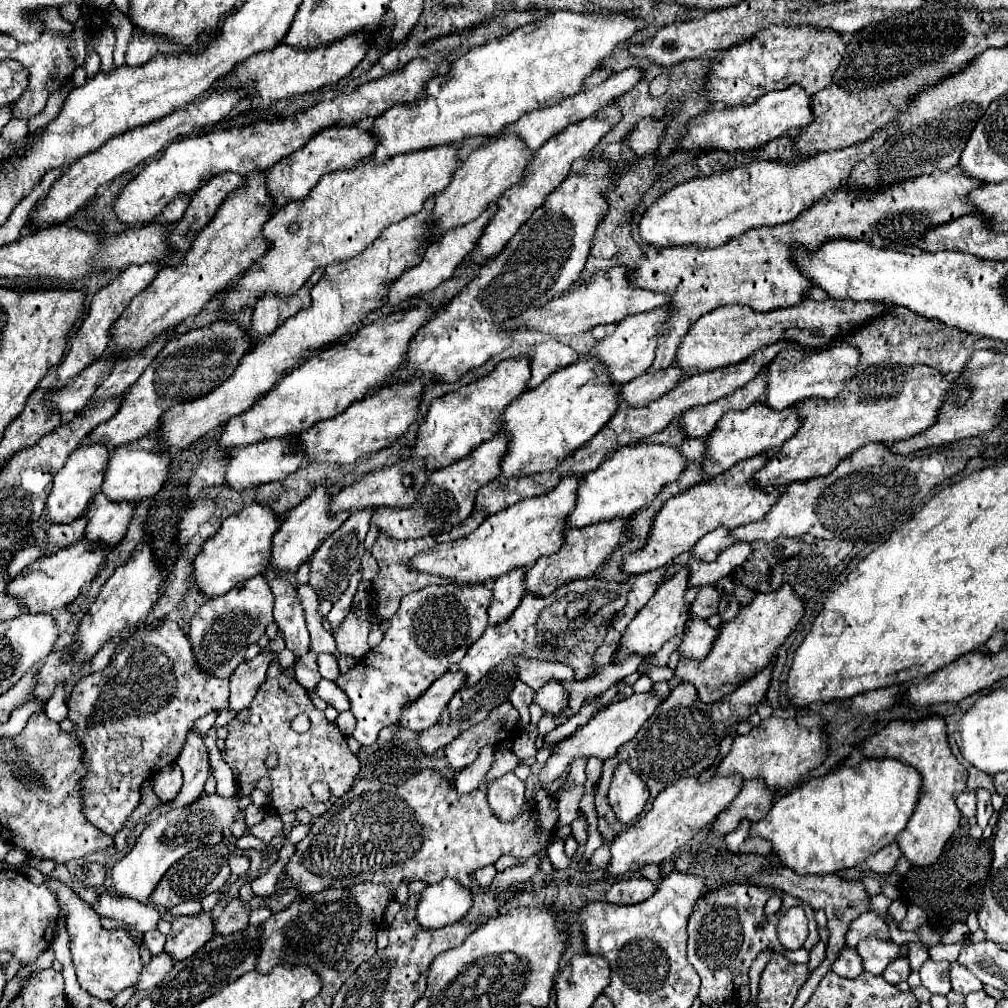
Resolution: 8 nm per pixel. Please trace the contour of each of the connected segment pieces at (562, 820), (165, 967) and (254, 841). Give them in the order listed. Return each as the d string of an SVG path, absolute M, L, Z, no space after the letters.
M570 787L566 791L562 791L560 799L558 799L558 823L556 829L562 829L566 825L570 825L576 817L580 817L580 797L584 795L584 787Z
M160 953L160 955L156 955L156 957L152 957L152 961L142 969L142 973L140 973L140 979L136 981L136 985L132 985L136 991L142 991L142 993L146 993L146 991L152 991L162 979L164 979L164 975L172 969L172 959L170 959L170 955L166 955L166 953Z
M246 827L246 831L244 831L244 835L236 839L236 847L238 847L238 849L258 849L258 851L262 851L262 853L270 853L268 845L262 843L258 837L254 837L254 835L248 831L248 827Z

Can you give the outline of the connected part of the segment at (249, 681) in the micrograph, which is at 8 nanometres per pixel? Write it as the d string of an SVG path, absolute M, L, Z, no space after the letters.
M262 651L254 659L236 667L230 679L230 697L228 697L228 707L226 707L228 711L240 713L252 703L258 687L266 679L266 669L270 661L272 661L270 651Z

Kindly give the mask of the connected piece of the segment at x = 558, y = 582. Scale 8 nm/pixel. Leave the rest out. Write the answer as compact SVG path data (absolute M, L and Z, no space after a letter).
M614 519L614 521L606 521L606 523L596 523L596 525L584 527L584 529L568 529L564 533L562 547L552 555L540 557L536 561L536 565L526 571L526 577L524 577L526 591L536 597L548 597L562 585L568 585L576 579L592 577L594 571L610 557L610 553L624 539L626 521L628 519Z

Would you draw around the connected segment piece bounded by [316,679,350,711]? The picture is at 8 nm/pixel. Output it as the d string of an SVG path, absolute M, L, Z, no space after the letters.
M322 679L322 681L316 685L316 693L318 693L328 705L332 705L332 707L338 709L338 711L348 711L348 709L350 709L348 697L344 695L344 691L340 691L340 687L334 685L334 681Z

